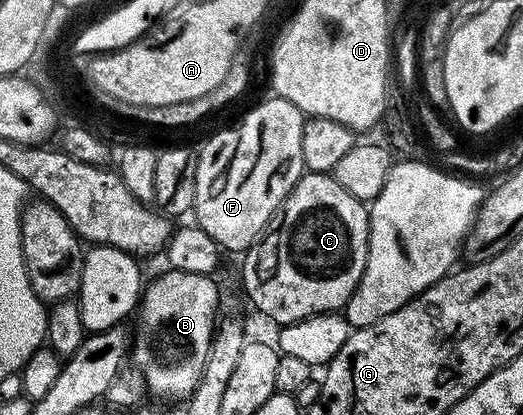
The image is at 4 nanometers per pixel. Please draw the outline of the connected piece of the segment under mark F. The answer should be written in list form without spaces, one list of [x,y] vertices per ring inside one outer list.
[[[270,98],[264,104],[259,104],[243,121],[240,122],[239,128],[235,128],[232,132],[219,132],[216,136],[211,136],[207,140],[207,145],[203,149],[198,149],[197,155],[197,194],[195,195],[195,207],[193,216],[196,216],[198,227],[205,230],[205,234],[209,234],[209,238],[213,238],[219,243],[220,249],[231,252],[246,253],[247,249],[252,247],[262,237],[265,229],[272,223],[273,217],[283,207],[283,199],[293,190],[295,183],[305,174],[305,161],[303,158],[303,129],[305,127],[305,113],[297,106],[293,106],[293,102],[282,98]]]

